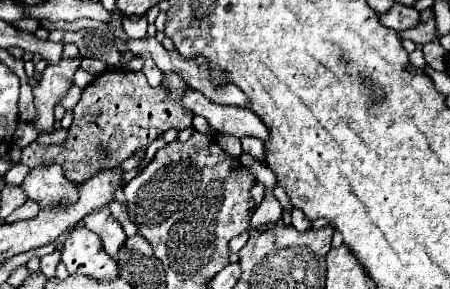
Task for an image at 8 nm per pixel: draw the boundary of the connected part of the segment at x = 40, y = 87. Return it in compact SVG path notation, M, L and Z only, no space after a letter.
M65 44L63 56L59 64L49 64L37 82L33 86L35 94L35 108L37 108L37 122L33 124L39 132L51 130L55 124L53 110L61 102L61 98L69 92L73 86L73 74L79 70L81 64L81 52L75 44Z

